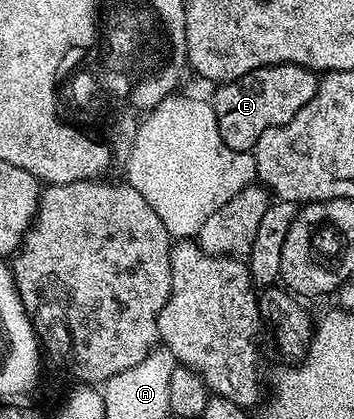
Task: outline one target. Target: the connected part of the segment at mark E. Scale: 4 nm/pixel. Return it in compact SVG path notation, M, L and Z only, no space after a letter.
M282 63L278 67L261 67L231 83L223 83L212 96L216 121L224 145L233 150L253 152L260 133L292 121L296 113L314 94L315 72L309 67Z

